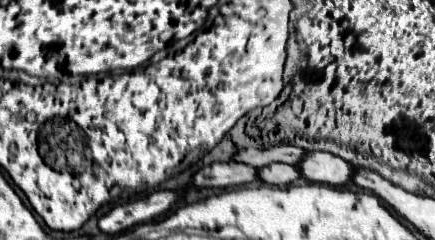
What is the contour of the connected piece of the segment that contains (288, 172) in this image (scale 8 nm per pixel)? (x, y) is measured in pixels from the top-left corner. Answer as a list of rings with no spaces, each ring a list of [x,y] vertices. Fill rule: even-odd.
[[[271,164],[265,168],[259,168],[259,180],[273,184],[273,186],[291,184],[299,178],[301,178],[299,166],[291,166],[291,164]]]

